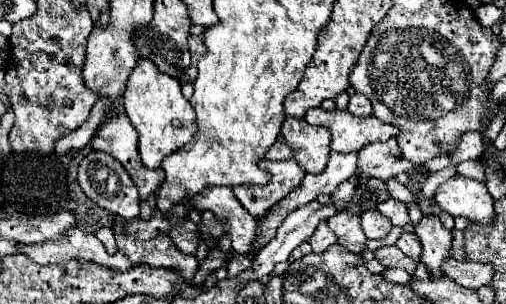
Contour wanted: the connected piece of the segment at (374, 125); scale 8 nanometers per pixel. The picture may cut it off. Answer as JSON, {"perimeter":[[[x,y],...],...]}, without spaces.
{"perimeter":[[[312,108],[306,112],[304,120],[314,126],[326,126],[332,132],[330,148],[334,152],[358,152],[366,144],[386,142],[398,134],[396,126],[384,124],[376,116],[358,118],[346,110],[326,112],[322,108]]]}

